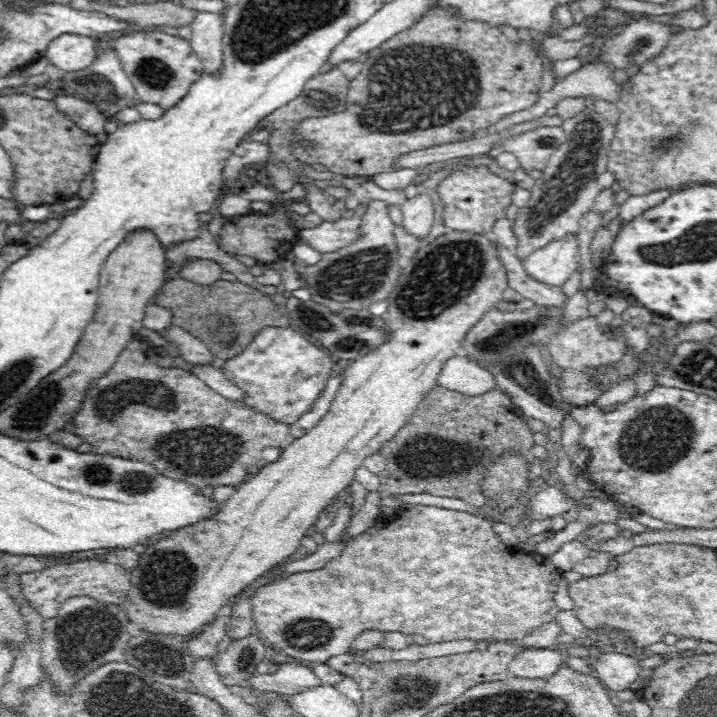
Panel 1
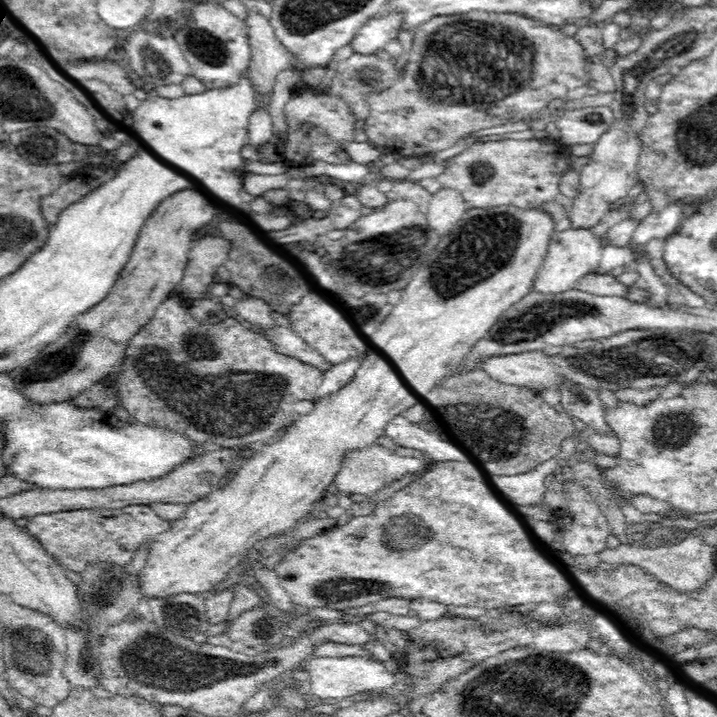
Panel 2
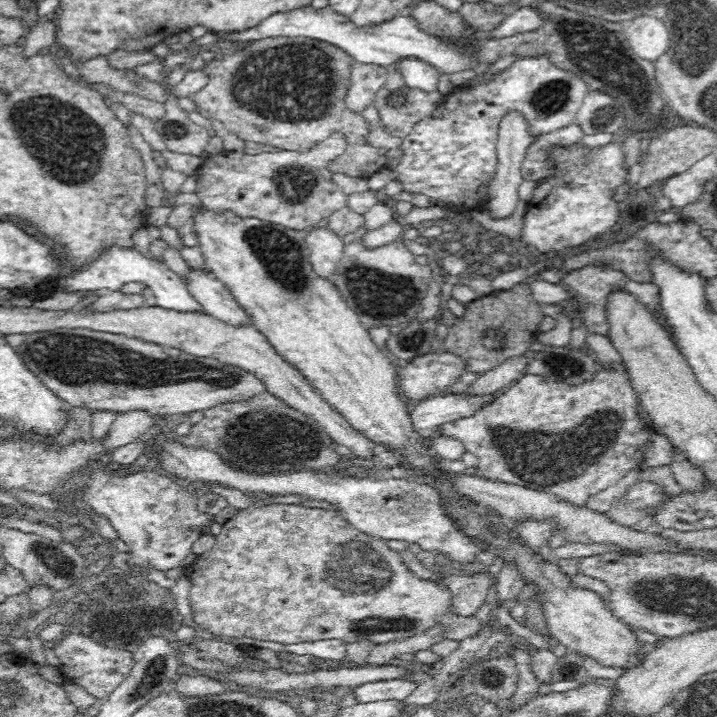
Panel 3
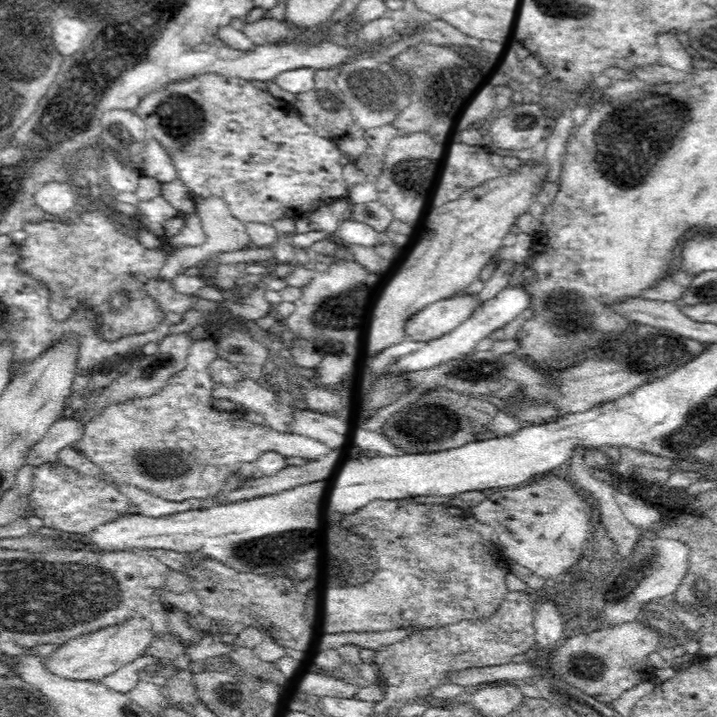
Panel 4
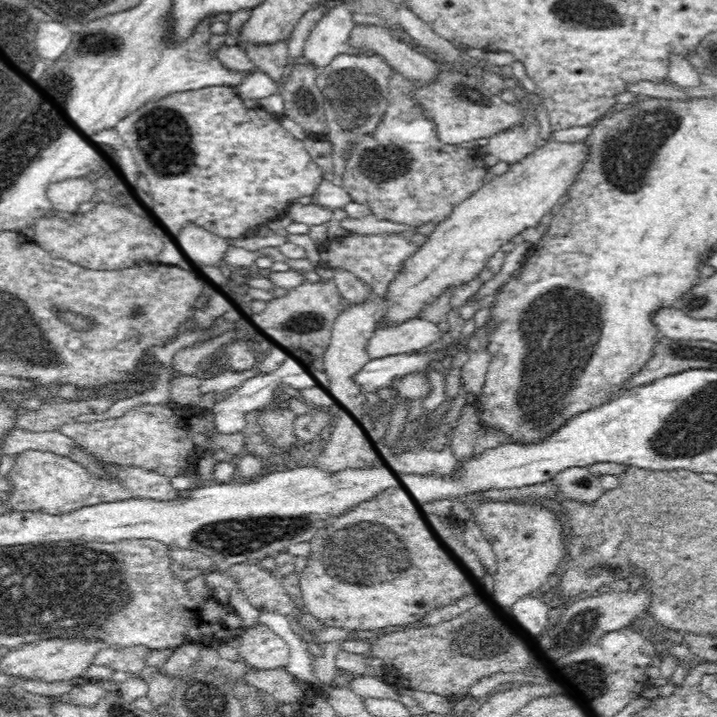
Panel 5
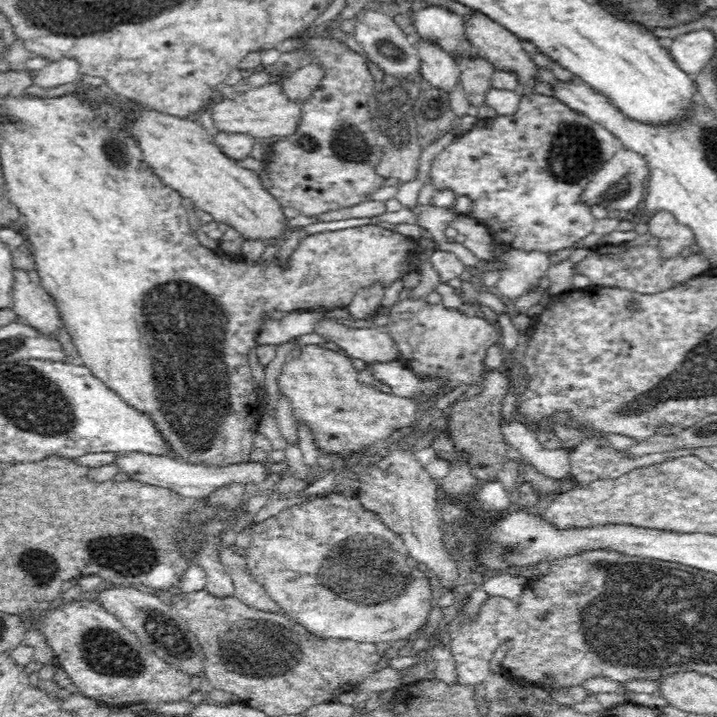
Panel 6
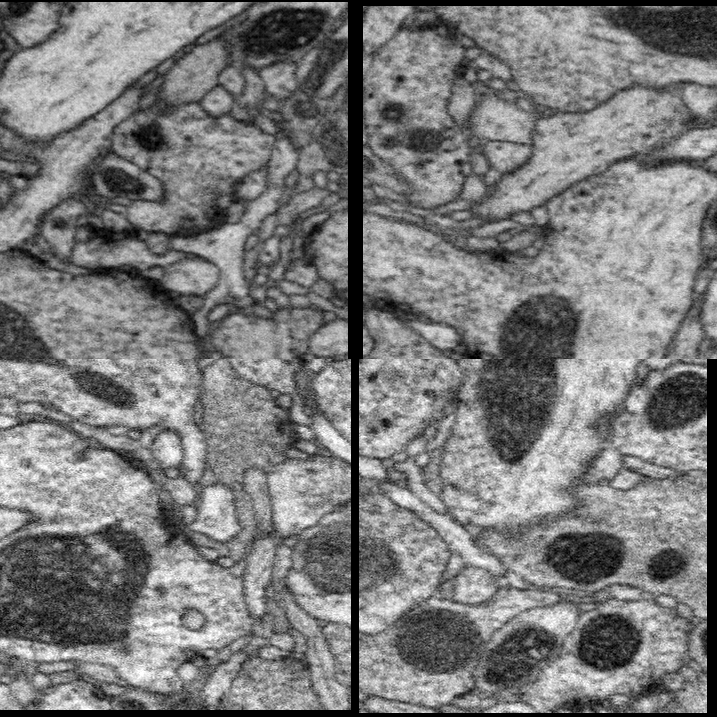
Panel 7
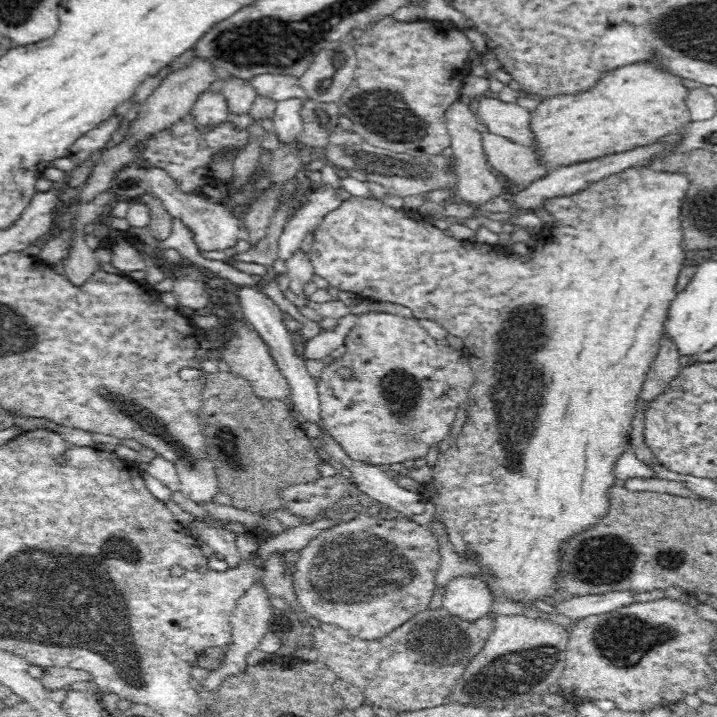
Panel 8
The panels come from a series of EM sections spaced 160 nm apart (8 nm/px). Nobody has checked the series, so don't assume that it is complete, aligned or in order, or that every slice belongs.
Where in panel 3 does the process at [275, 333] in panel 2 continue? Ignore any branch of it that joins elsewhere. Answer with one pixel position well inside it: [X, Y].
[432, 412]

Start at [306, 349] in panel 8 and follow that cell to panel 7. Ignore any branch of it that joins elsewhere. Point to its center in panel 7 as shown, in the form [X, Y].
[335, 339]

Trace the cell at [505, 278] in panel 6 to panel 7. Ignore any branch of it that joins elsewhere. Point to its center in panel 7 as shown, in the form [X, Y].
[191, 278]

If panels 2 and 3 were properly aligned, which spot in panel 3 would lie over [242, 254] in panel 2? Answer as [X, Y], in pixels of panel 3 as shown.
[530, 309]

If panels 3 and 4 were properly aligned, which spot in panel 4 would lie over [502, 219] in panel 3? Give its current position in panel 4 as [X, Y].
[226, 223]

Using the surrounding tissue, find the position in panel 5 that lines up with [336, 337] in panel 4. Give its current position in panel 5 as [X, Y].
[309, 338]

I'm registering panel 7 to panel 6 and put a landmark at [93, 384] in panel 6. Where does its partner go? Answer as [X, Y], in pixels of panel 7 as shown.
[626, 387]

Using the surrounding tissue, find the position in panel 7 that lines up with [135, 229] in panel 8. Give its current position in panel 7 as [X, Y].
[124, 231]

